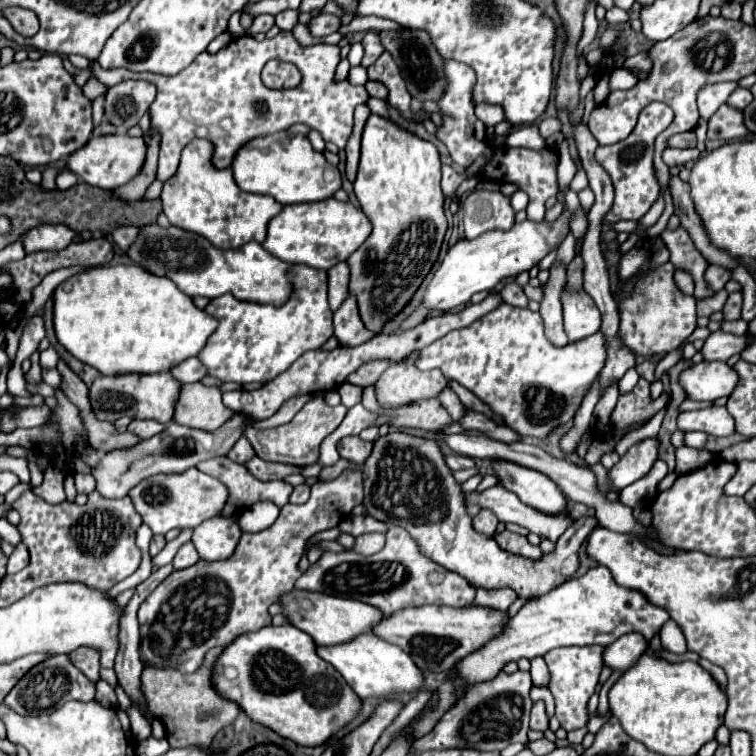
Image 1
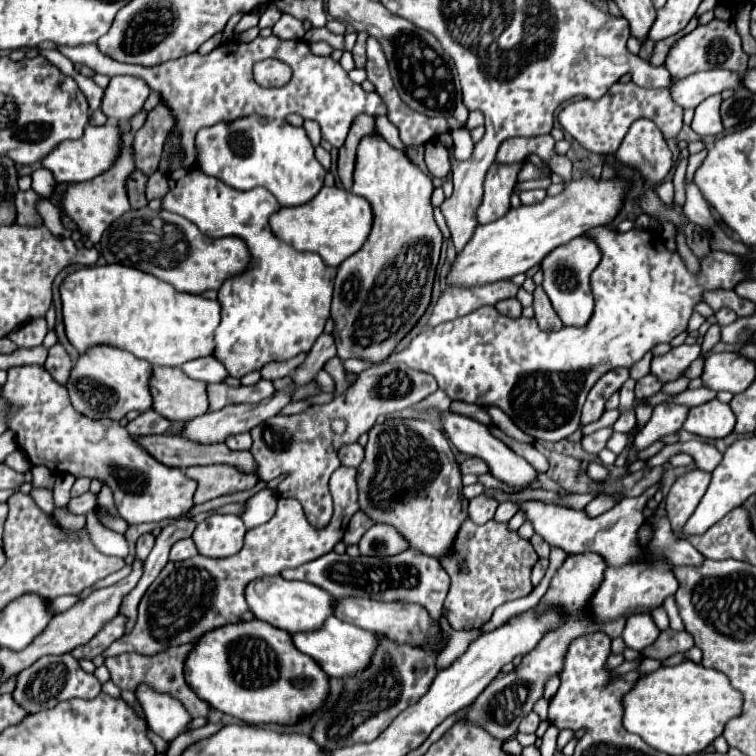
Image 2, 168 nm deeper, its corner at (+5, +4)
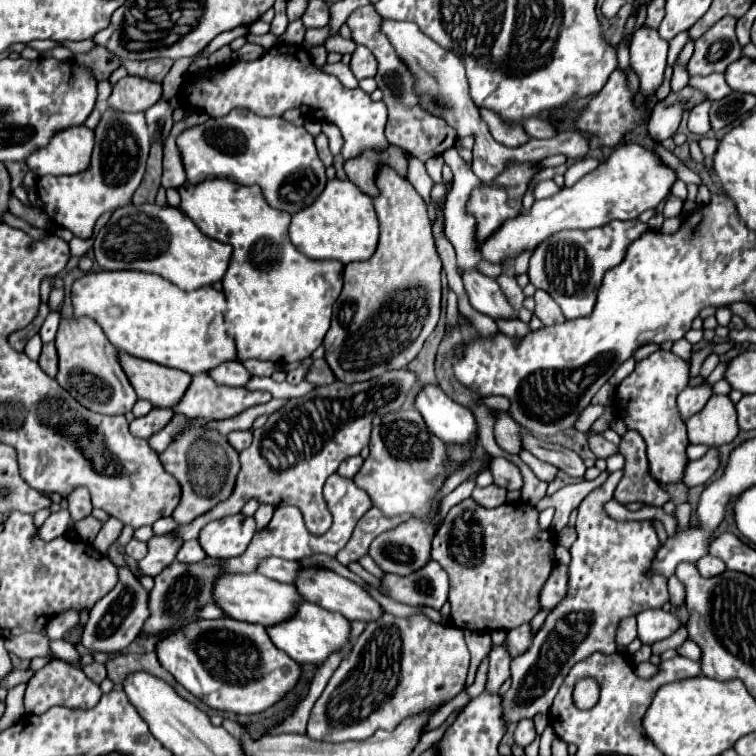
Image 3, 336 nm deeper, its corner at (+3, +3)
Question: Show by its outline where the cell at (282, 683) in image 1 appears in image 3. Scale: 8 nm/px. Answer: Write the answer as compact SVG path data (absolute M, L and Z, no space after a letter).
M218 618L218 620L196 620L186 624L170 634L166 634L156 644L158 662L180 682L188 692L200 698L206 706L214 710L230 710L236 714L258 714L274 702L278 702L288 690L292 690L300 678L300 666L280 652L270 640L260 624L248 624L232 618Z

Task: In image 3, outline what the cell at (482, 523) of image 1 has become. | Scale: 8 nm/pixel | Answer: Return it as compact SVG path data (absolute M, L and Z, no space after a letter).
M496 484L486 486L486 488L478 488L478 486L476 486L474 492L472 492L472 498L474 498L478 504L482 504L484 508L496 508L496 506L500 506L500 504L506 502L506 492L508 492L508 490L496 486Z

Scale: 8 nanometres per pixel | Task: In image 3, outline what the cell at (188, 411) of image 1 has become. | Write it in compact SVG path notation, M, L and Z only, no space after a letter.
M118 352L118 360L132 382L136 396L150 400L156 408L172 408L172 404L184 396L184 388L188 388L190 376L180 370L164 368L156 362L142 360L126 352Z

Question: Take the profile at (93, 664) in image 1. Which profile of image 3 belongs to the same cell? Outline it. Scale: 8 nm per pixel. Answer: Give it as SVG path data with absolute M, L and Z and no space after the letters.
M118 566L118 584L114 586L114 590L108 596L104 596L92 608L90 618L88 618L86 626L84 626L82 644L88 650L100 650L100 652L124 650L140 634L146 618L150 616L148 594L150 592L136 580L136 576L128 568Z

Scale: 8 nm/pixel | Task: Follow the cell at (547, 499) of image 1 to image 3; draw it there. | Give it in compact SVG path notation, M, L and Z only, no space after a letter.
M426 384L416 394L414 406L444 444L464 444L476 434L476 420L470 408L454 402L438 384Z

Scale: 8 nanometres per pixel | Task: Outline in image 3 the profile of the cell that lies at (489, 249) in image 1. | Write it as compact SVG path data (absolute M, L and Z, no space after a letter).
M620 144L612 150L596 170L580 178L572 188L562 188L556 196L536 200L528 214L516 216L502 224L482 246L482 258L492 264L504 264L514 260L522 250L534 250L540 240L552 232L564 228L588 230L604 226L612 220L634 220L644 210L656 208L672 190L678 174L674 168L664 164L652 150L640 144Z

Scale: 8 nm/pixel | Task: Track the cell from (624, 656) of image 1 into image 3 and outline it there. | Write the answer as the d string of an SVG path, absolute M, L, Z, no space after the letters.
M644 610L638 616L638 638L644 644L654 644L672 636L684 622L674 612L664 610Z

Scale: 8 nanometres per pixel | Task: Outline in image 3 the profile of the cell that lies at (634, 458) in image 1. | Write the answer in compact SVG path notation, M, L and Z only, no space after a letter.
M702 382L696 388L688 386L686 390L682 390L678 394L678 410L680 410L682 420L688 420L692 414L700 412L706 406L710 396L712 396L712 386L706 382Z

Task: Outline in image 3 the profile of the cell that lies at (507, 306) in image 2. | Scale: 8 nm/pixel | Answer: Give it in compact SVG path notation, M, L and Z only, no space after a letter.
M498 320L498 330L502 332L502 334L506 334L506 336L510 336L510 338L524 338L528 332L530 332L530 328L522 322L522 320Z

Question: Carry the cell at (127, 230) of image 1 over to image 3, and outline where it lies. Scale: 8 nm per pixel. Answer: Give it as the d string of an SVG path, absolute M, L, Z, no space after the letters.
M106 108L98 126L94 128L94 152L88 170L76 176L40 176L36 178L36 192L42 200L42 210L46 216L68 228L78 238L90 238L96 220L108 212L116 210L132 200L132 194L140 186L146 170L146 158L150 150L150 130L144 120L144 112L118 112Z

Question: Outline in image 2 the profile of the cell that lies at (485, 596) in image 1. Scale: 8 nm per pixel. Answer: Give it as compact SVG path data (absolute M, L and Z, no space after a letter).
M492 519L490 523L476 525L466 521L460 531L460 543L456 545L458 549L454 549L450 557L440 559L452 579L442 611L452 629L476 629L490 621L496 607L532 591L530 571L538 561L538 555L530 541L518 537L516 531L508 531L506 523L496 523Z

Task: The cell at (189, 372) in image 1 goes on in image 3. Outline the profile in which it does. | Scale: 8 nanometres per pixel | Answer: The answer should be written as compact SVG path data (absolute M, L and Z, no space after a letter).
M228 362L224 366L220 364L220 368L214 368L210 376L218 384L226 384L226 386L246 386L248 380L252 378L252 374L240 362Z

